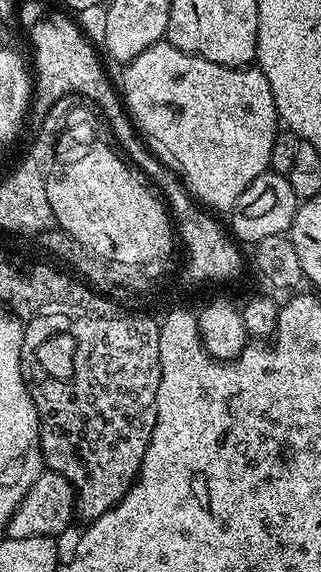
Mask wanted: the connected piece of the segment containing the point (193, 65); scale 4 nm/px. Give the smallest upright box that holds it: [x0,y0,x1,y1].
[120,42,280,214]

